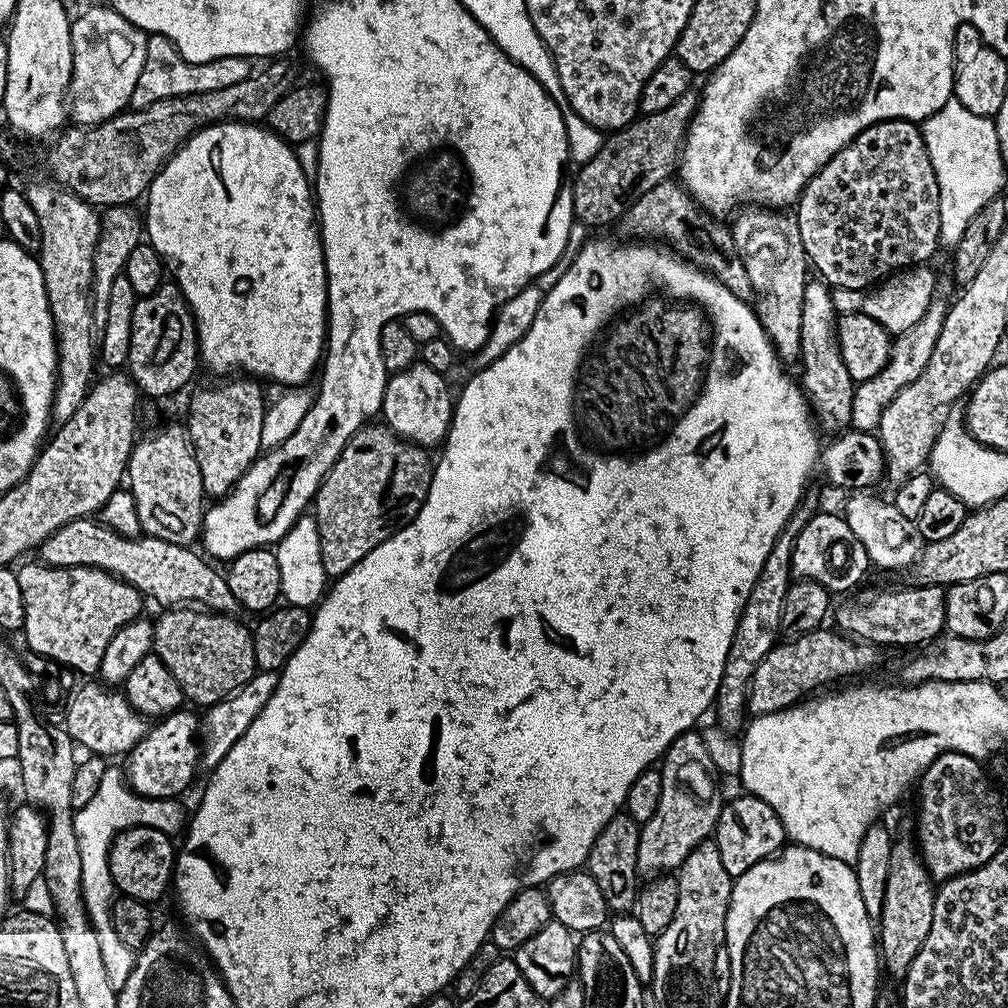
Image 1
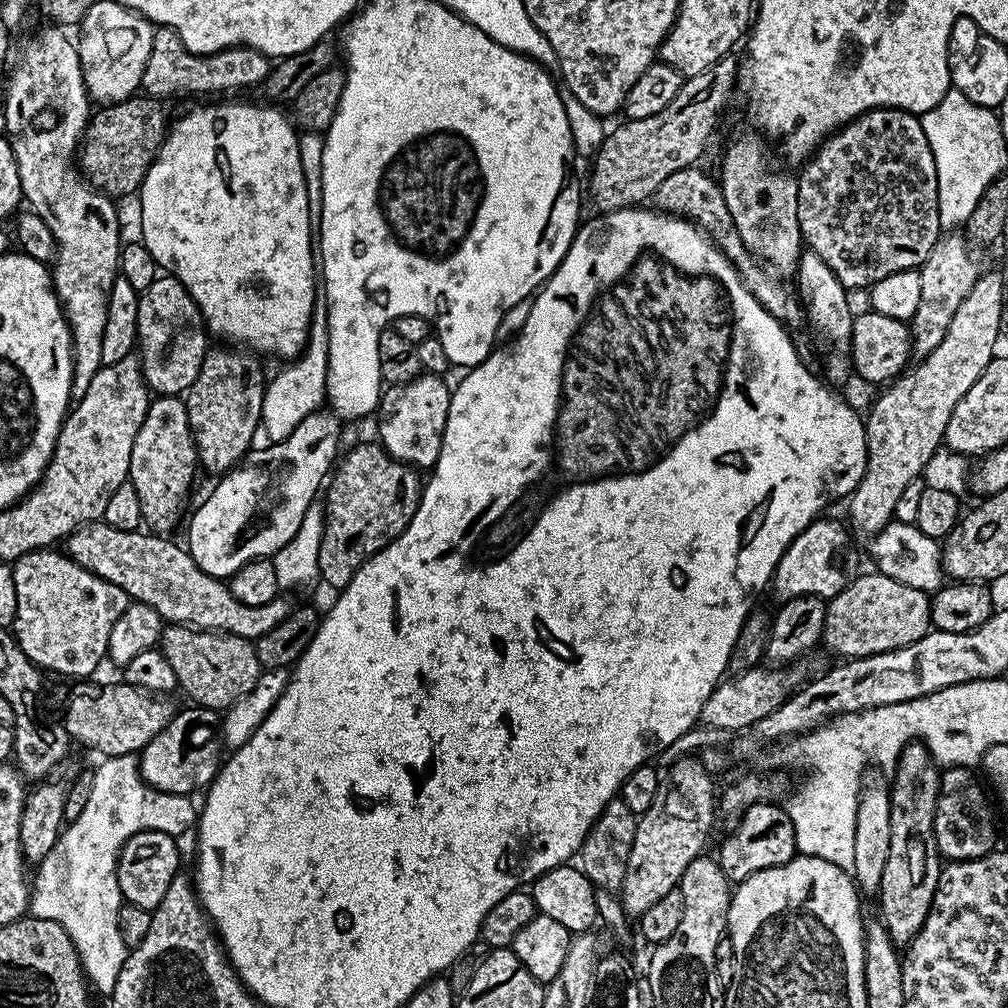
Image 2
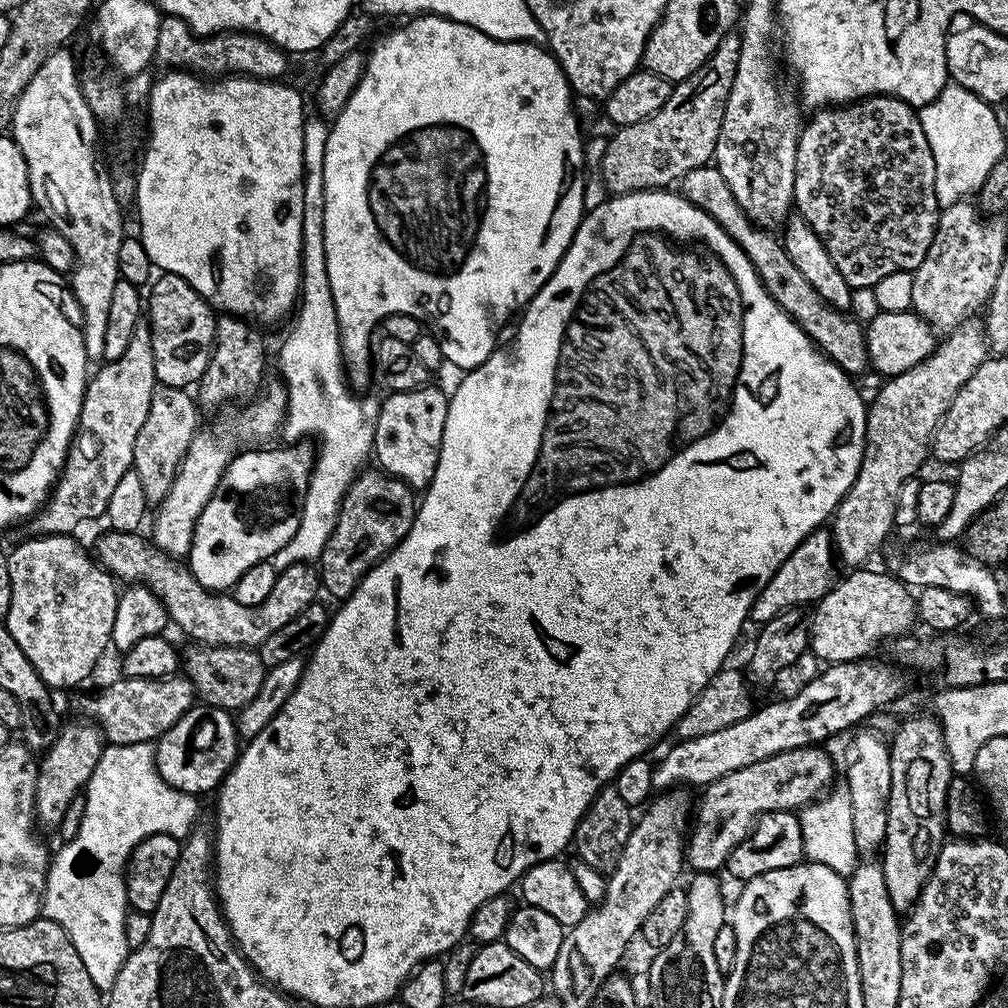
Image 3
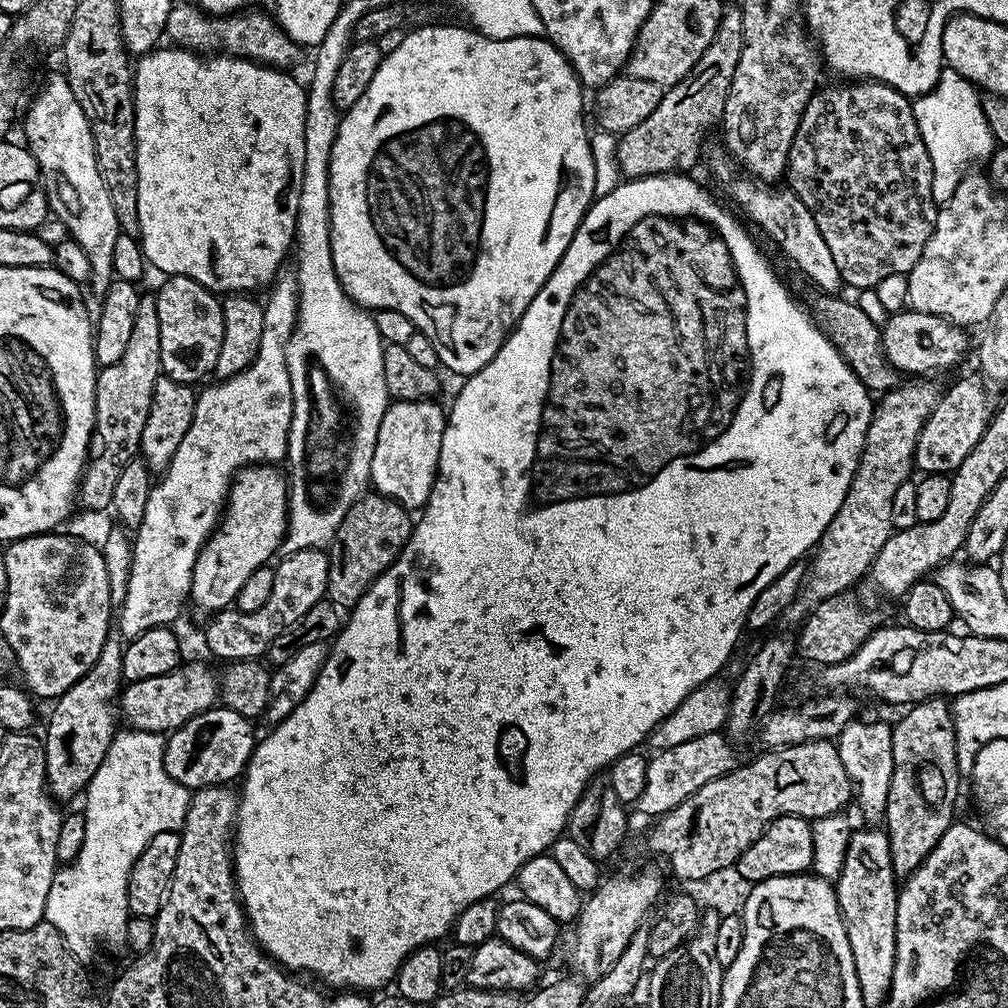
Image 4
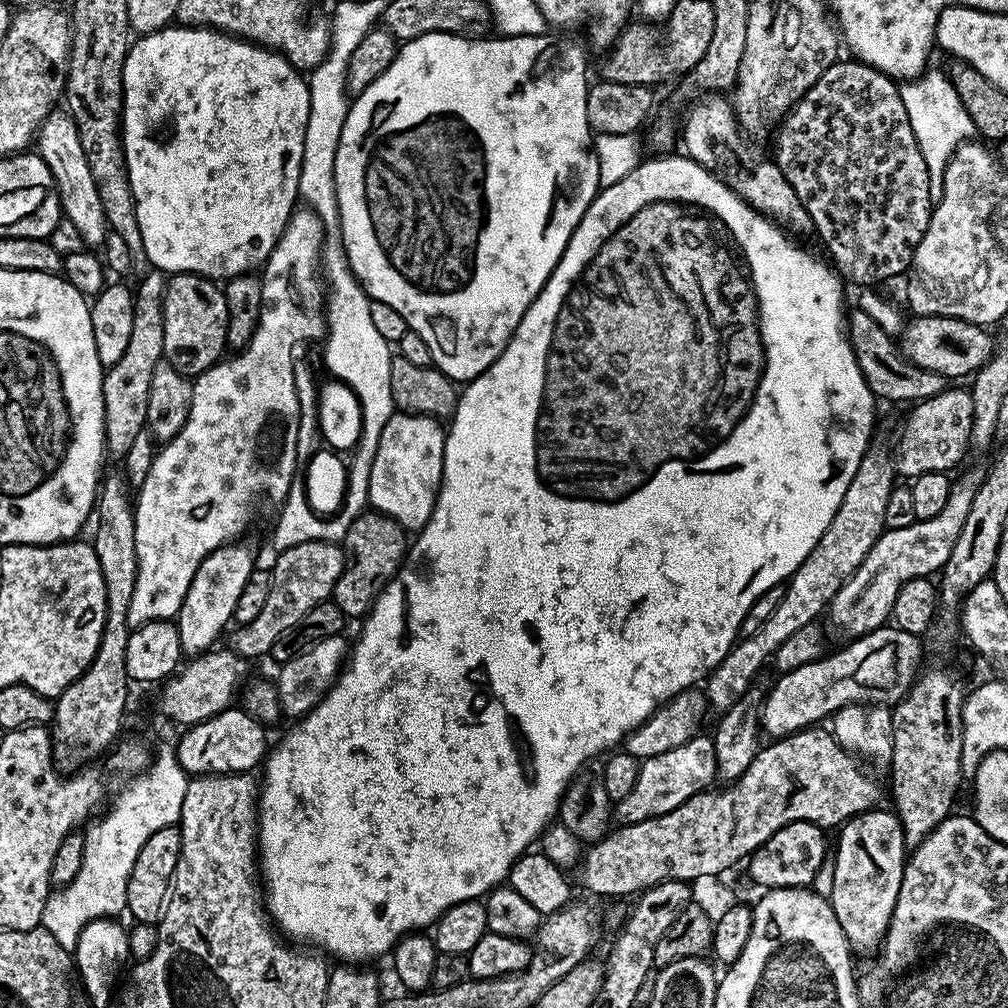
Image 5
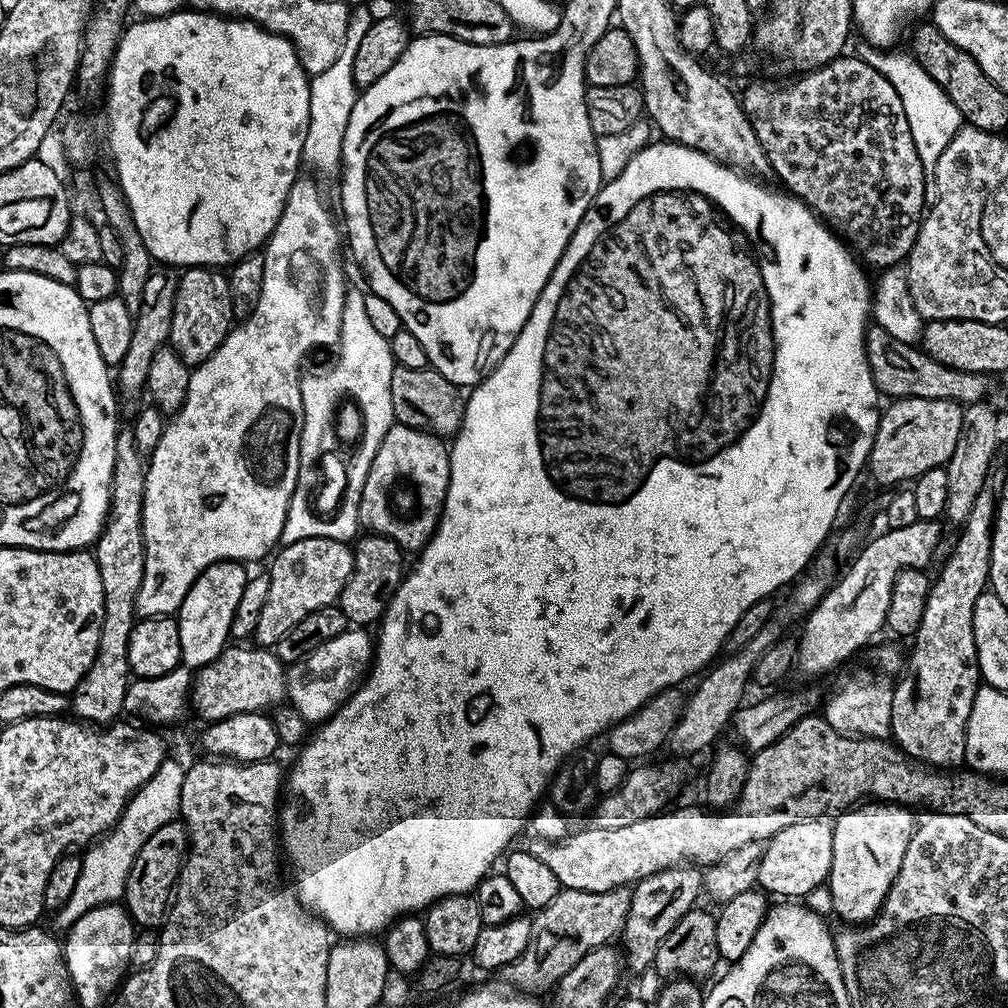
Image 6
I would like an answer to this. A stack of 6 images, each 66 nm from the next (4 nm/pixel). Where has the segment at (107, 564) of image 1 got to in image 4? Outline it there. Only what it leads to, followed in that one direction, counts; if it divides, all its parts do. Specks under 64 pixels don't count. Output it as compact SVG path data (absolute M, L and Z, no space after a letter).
M317 547L304 548L292 556L284 556L281 561L275 565L274 586L262 610L239 612L235 606L229 606L221 608L209 619L212 621L204 628L204 640L220 662L260 660L267 653L270 642L274 642L282 630L294 626L294 622L298 622L314 602L325 599L330 574L327 551Z

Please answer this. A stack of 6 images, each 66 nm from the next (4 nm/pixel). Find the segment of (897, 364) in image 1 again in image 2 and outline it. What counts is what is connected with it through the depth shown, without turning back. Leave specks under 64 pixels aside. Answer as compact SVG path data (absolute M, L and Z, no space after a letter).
M944 234L936 241L934 250L930 250L926 262L920 265L918 271L922 278L922 298L910 321L912 350L917 357L928 356L936 349L938 342L946 338L946 330L950 330L950 318L954 318L958 306L962 306L966 294L970 294L974 282L982 274L982 268L976 265L971 251L973 249L963 235Z

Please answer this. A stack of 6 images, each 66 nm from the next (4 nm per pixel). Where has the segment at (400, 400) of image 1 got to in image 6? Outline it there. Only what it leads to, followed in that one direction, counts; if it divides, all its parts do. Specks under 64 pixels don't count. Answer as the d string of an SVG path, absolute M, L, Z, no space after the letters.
M393 423L382 438L377 453L374 454L373 464L370 466L369 473L366 474L365 485L362 486L361 525L369 533L390 538L405 553L419 553L420 549L428 543L428 539L436 533L436 527L444 509L450 482L449 451L449 445L441 437L434 436L430 432L423 432L420 428Z

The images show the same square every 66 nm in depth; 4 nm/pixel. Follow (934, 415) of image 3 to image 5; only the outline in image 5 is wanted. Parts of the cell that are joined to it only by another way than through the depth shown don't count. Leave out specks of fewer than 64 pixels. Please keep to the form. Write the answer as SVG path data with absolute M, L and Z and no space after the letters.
M873 443L865 452L850 486L846 486L846 494L842 498L842 506L834 514L830 526L826 526L826 534L818 538L818 546L810 550L806 562L798 566L798 570L788 577L784 588L784 597L778 606L766 618L766 622L754 634L737 639L732 649L718 662L718 666L706 677L706 700L709 705L723 714L734 707L738 701L749 695L748 687L755 680L764 663L775 657L778 646L794 634L794 630L802 630L802 626L816 624L819 616L825 615L832 600L842 590L842 586L850 576L862 566L866 554L870 554L870 546L878 542L885 532L886 501L890 499L893 488L897 487L897 467L891 451L882 445Z

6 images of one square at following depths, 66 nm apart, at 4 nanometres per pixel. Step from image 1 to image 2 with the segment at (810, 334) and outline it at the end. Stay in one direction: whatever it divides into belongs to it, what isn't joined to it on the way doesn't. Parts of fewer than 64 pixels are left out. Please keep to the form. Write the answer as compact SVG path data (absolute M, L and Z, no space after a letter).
M810 250L800 253L800 264L794 273L794 284L798 289L801 303L804 305L807 323L809 325L812 323L817 338L824 343L823 379L829 385L840 386L836 384L842 383L847 378L848 372L850 376L853 371L850 341L854 318L850 314L850 306L846 306L848 289L842 282L838 282L834 270L830 270L830 266L826 266L826 262L822 262L822 258L818 258L818 254L814 254Z

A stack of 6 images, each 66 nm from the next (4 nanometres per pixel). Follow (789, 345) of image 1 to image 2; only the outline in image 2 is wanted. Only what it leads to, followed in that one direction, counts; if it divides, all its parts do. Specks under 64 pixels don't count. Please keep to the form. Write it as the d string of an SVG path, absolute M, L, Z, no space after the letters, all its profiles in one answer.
M755 131L752 132L740 132L729 142L718 171L720 189L734 224L738 226L738 234L742 234L742 242L746 242L753 256L777 277L788 278L799 266L802 251L798 226L800 181L793 173L791 176L788 172L772 168L768 152L764 149L765 141Z

